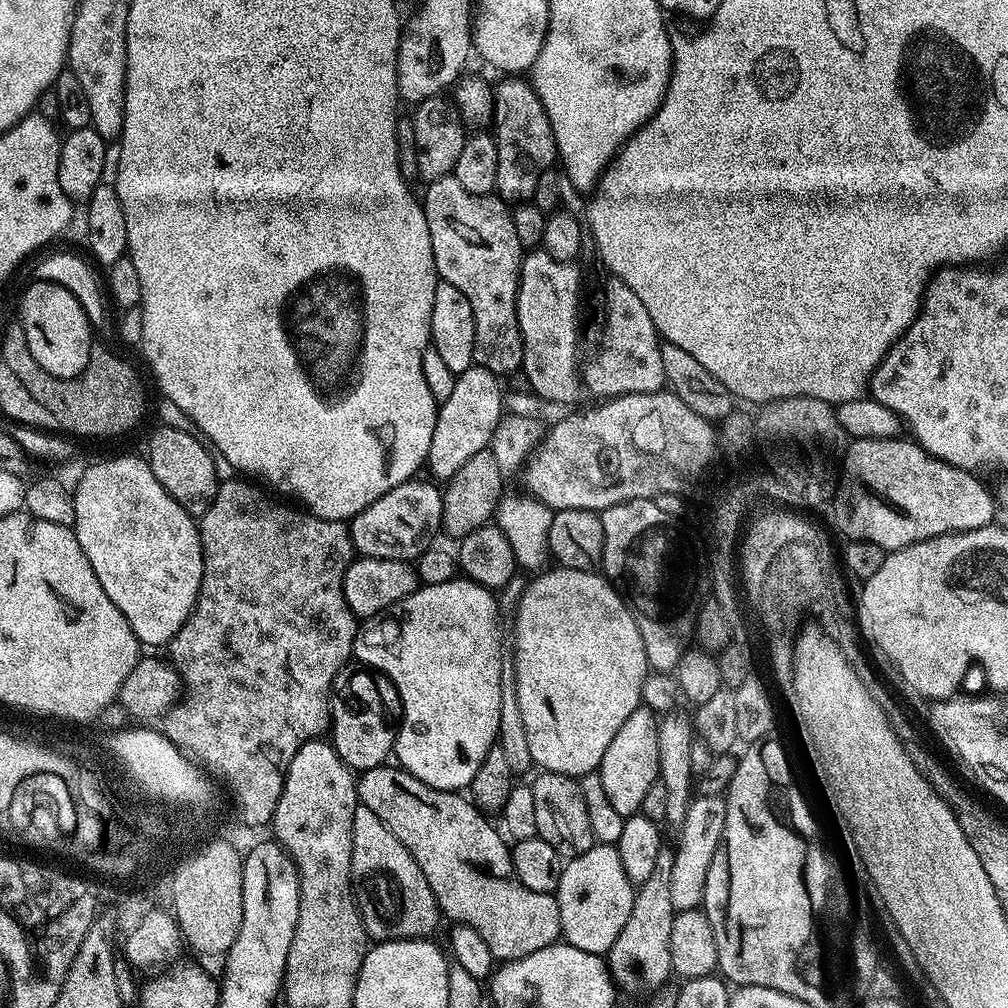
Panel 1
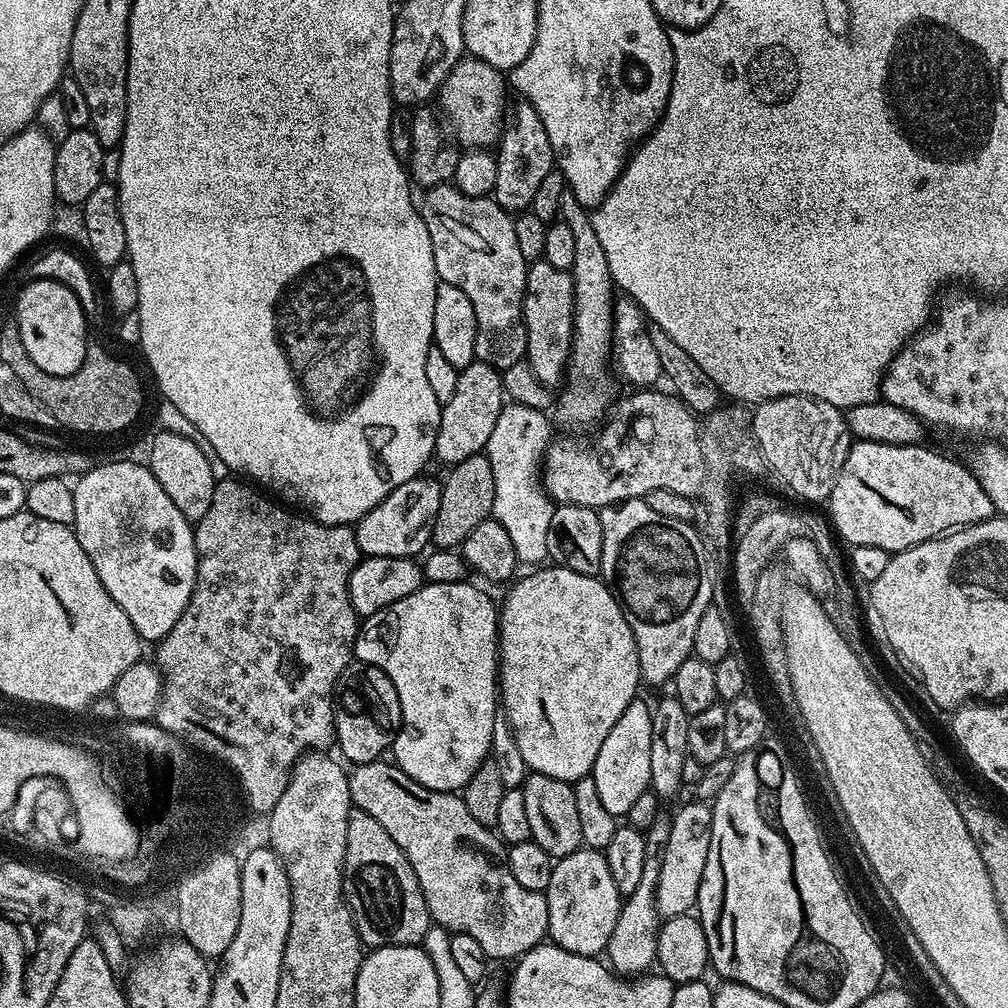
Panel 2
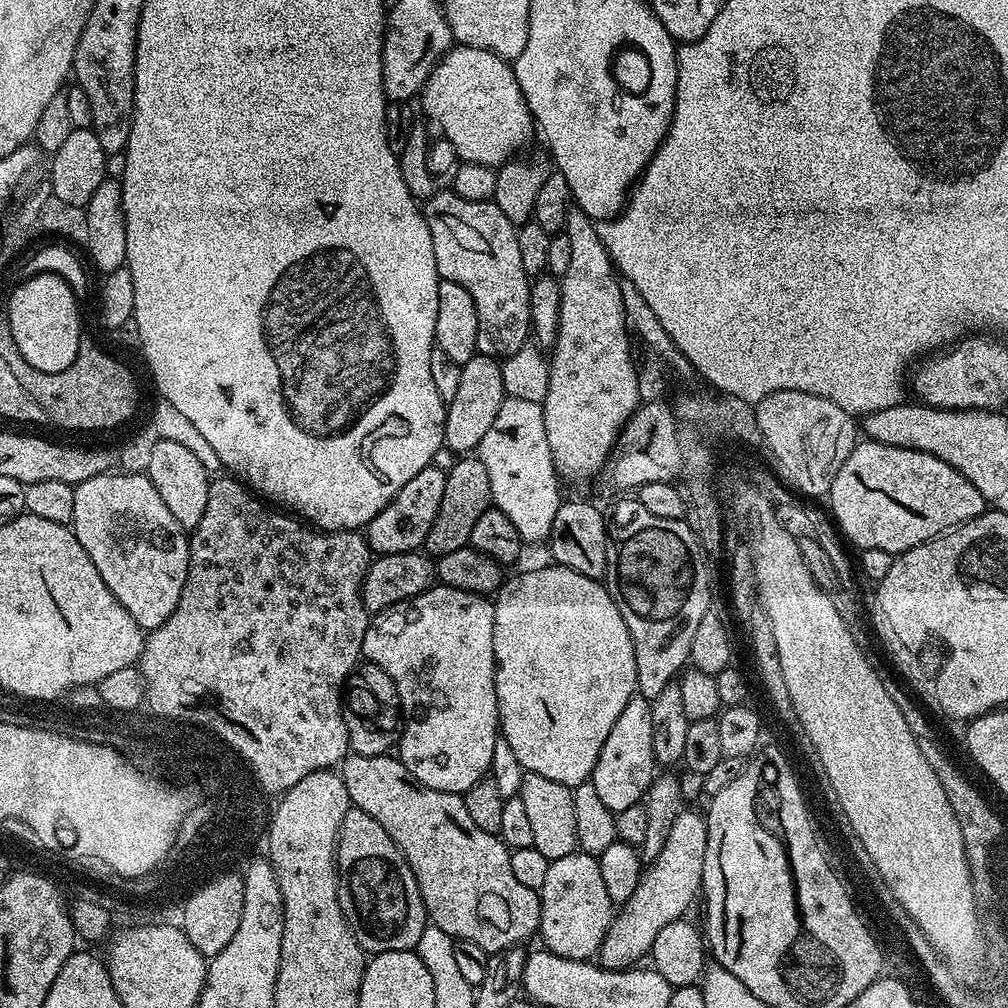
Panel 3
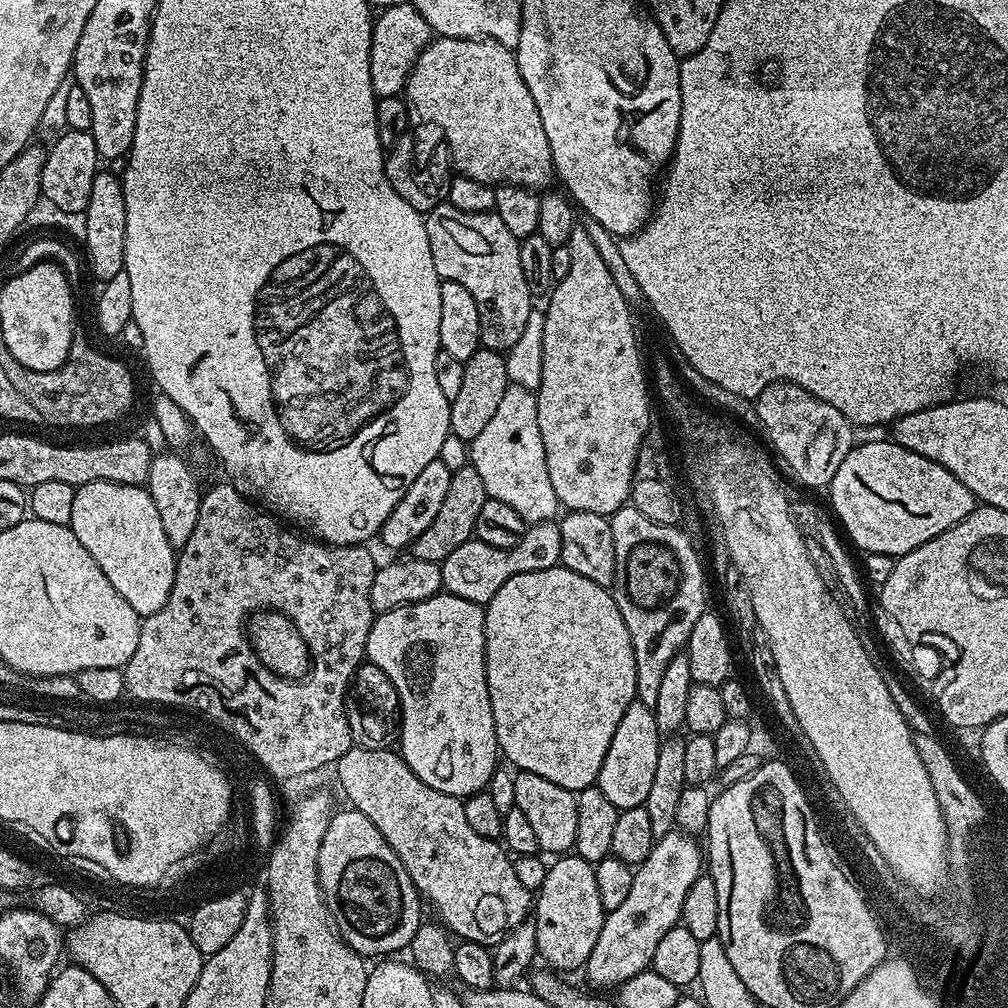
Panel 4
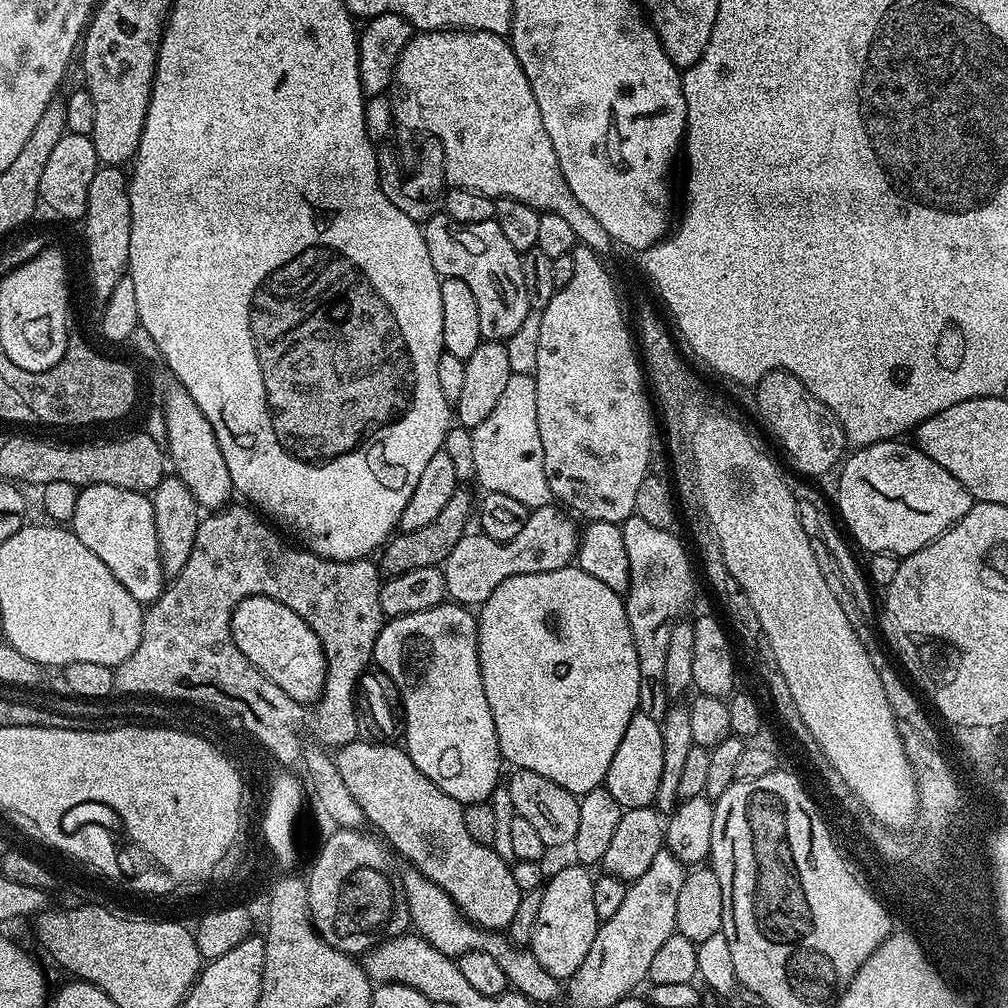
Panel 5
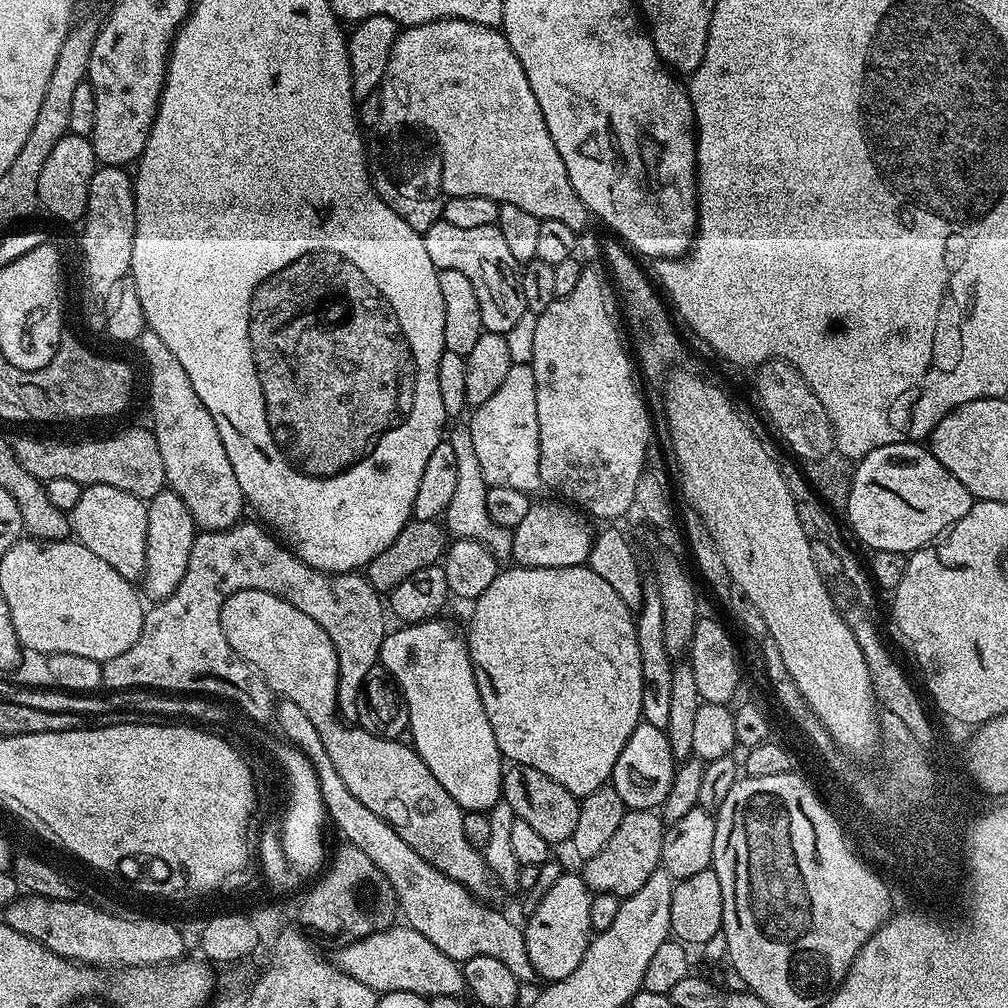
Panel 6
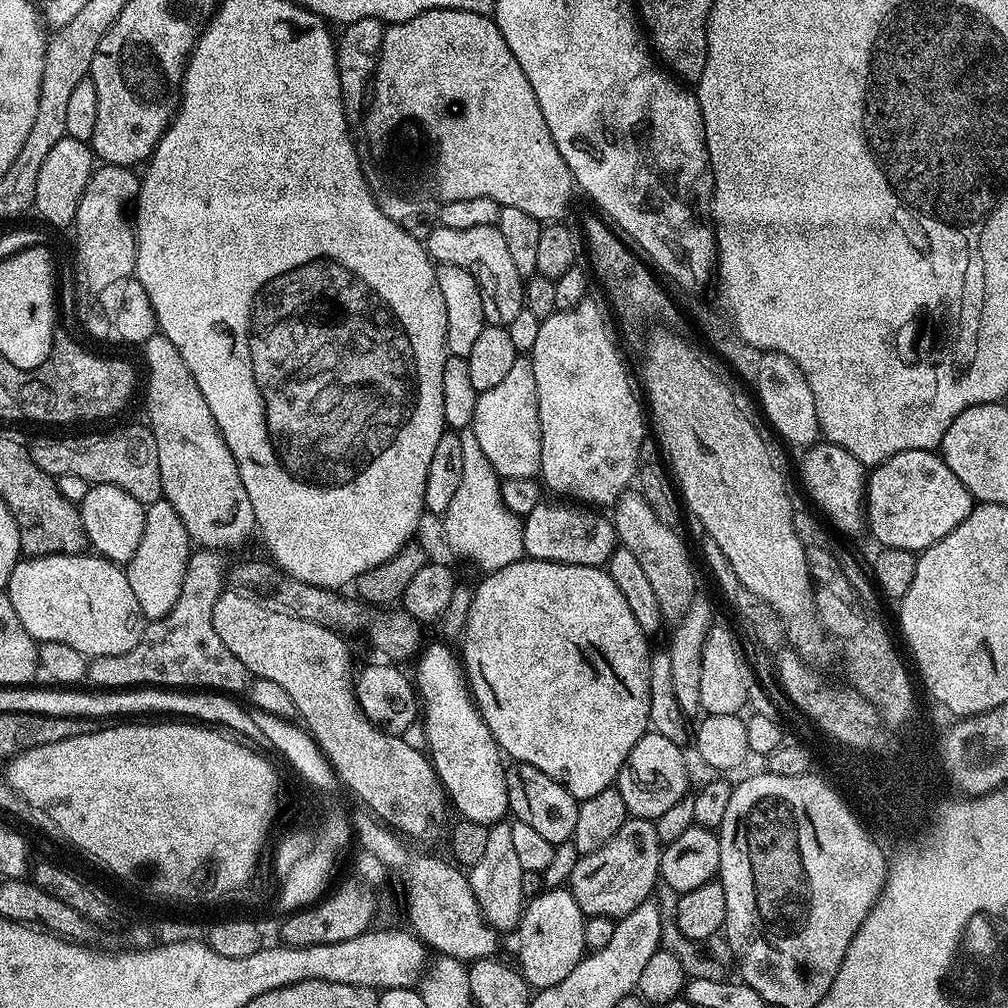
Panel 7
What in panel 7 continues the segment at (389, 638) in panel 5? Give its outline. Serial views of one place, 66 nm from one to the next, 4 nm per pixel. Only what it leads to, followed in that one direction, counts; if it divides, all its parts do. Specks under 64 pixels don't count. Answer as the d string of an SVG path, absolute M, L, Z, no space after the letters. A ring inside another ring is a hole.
M432 644L420 656L414 672L414 687L422 705L422 724L424 720L424 740L428 743L427 755L430 757L447 799L460 811L465 820L473 820L487 826L496 824L509 815L508 795L506 794L505 757L496 744L494 734L486 726L475 700L468 687L468 678L459 655L456 656L444 644Z

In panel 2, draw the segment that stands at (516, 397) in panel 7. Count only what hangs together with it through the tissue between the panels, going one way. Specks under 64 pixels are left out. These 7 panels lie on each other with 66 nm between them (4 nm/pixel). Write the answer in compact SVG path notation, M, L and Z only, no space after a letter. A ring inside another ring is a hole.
M505 403L498 414L498 422L494 422L494 430L490 430L486 449L490 470L494 470L491 519L506 526L506 534L510 534L510 542L514 542L516 558L521 565L540 566L549 559L546 533L550 531L554 501L542 483L542 461L554 433L546 416L543 411L526 405Z

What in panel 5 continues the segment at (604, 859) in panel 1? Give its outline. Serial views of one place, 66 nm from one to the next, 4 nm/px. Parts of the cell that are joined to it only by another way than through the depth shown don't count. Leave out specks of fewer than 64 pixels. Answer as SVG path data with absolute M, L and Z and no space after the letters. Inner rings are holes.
M575 862L569 868L560 868L547 877L543 885L542 906L534 921L530 951L534 958L549 974L554 974L562 982L575 976L578 966L589 952L596 932L602 921L598 918L598 910L594 910L594 876L587 867Z

